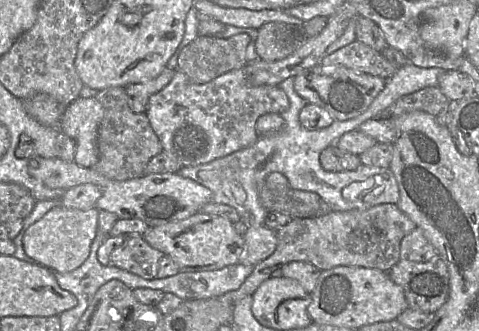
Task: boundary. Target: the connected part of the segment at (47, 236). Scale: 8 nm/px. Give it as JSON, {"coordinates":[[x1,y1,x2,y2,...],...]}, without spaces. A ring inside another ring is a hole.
{"coordinates":[[54,207,31,225,23,236,23,249,35,263,51,271,69,273,78,269,89,257,91,244,97,235,99,210]]}

